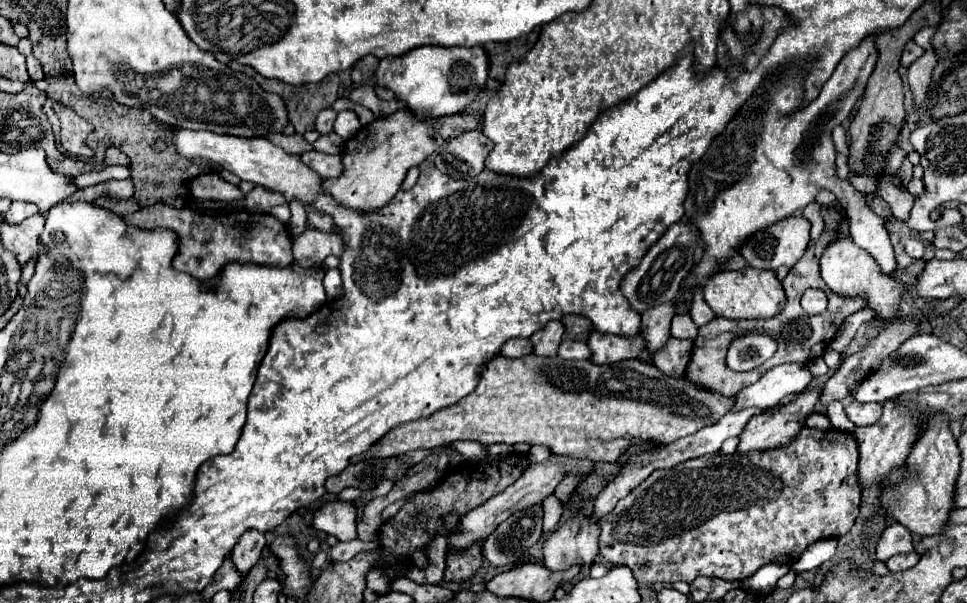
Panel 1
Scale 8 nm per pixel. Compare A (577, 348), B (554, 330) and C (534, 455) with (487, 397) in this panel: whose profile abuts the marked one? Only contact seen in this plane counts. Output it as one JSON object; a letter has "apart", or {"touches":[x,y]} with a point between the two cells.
{"A":{"touches":[571,359]},"B":{"touches":[543,355]},"C":{"touches":[546,447]}}

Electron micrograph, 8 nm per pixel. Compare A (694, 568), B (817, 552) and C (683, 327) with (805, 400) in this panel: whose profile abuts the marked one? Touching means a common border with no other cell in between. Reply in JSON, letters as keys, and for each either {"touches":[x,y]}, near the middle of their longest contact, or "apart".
{"A":{"touches":[771,448]},"B":"apart","C":"apart"}

